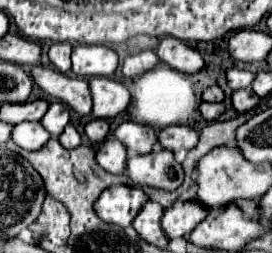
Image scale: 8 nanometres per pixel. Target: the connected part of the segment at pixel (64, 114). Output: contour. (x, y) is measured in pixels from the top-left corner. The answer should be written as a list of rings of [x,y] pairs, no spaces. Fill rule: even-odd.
[[[52,102],[50,108],[48,108],[48,112],[44,114],[44,118],[40,120],[40,124],[42,124],[52,136],[60,136],[68,122],[70,122],[70,110],[68,110],[68,106],[64,106],[62,102]]]

